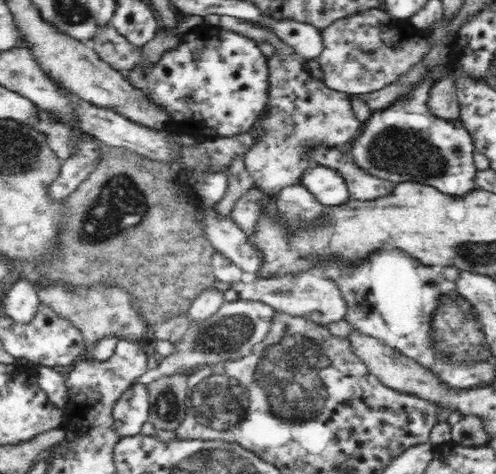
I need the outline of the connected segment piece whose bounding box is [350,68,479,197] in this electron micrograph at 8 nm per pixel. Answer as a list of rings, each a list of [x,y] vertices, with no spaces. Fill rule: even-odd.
[[[440,68],[412,97],[371,113],[363,134],[350,146],[358,165],[366,167],[370,173],[391,178],[397,184],[404,179],[413,179],[434,186],[443,194],[458,197],[479,189],[476,181],[479,170],[474,162],[474,139],[462,120],[444,121],[428,113],[425,103],[428,88],[434,80],[444,76],[443,68]]]

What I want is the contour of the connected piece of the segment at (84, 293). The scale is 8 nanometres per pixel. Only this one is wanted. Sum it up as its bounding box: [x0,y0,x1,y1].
[38,285,151,362]

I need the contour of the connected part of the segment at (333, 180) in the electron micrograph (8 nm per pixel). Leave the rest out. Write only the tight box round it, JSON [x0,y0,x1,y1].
[299,165,348,208]

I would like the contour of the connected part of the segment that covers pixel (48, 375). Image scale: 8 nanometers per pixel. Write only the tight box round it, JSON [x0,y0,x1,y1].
[36,365,71,409]

